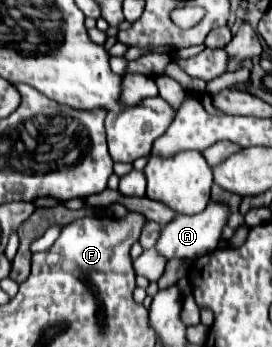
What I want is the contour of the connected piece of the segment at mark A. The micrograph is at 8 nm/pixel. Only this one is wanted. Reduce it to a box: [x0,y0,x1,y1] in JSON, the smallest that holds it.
[156,200,230,260]

